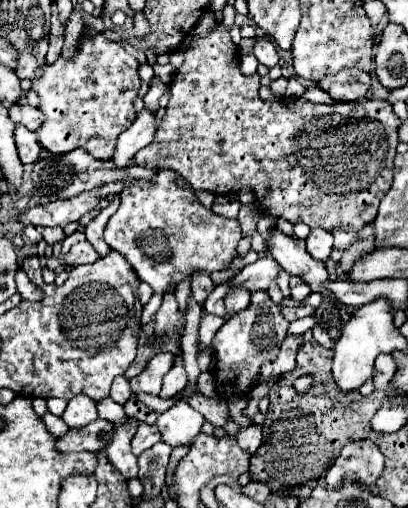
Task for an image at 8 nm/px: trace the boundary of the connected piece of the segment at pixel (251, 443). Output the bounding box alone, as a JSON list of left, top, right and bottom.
[236,422,262,452]

